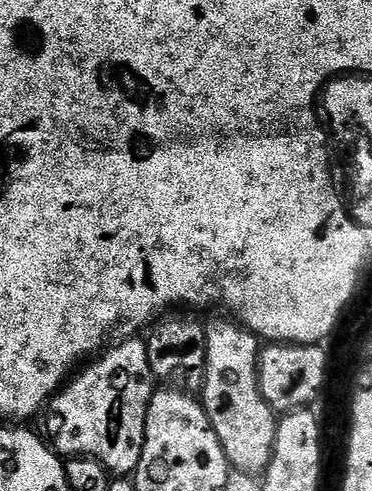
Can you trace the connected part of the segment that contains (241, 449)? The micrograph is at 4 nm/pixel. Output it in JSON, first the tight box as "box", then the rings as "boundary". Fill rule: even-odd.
{"box":[199,318,279,475],"boundary":[[[224,318],[205,323],[205,384],[201,386],[199,402],[223,445],[230,468],[253,475],[256,471],[264,472],[269,463],[279,419],[263,401],[257,384],[257,357],[262,340],[232,318]]]}

